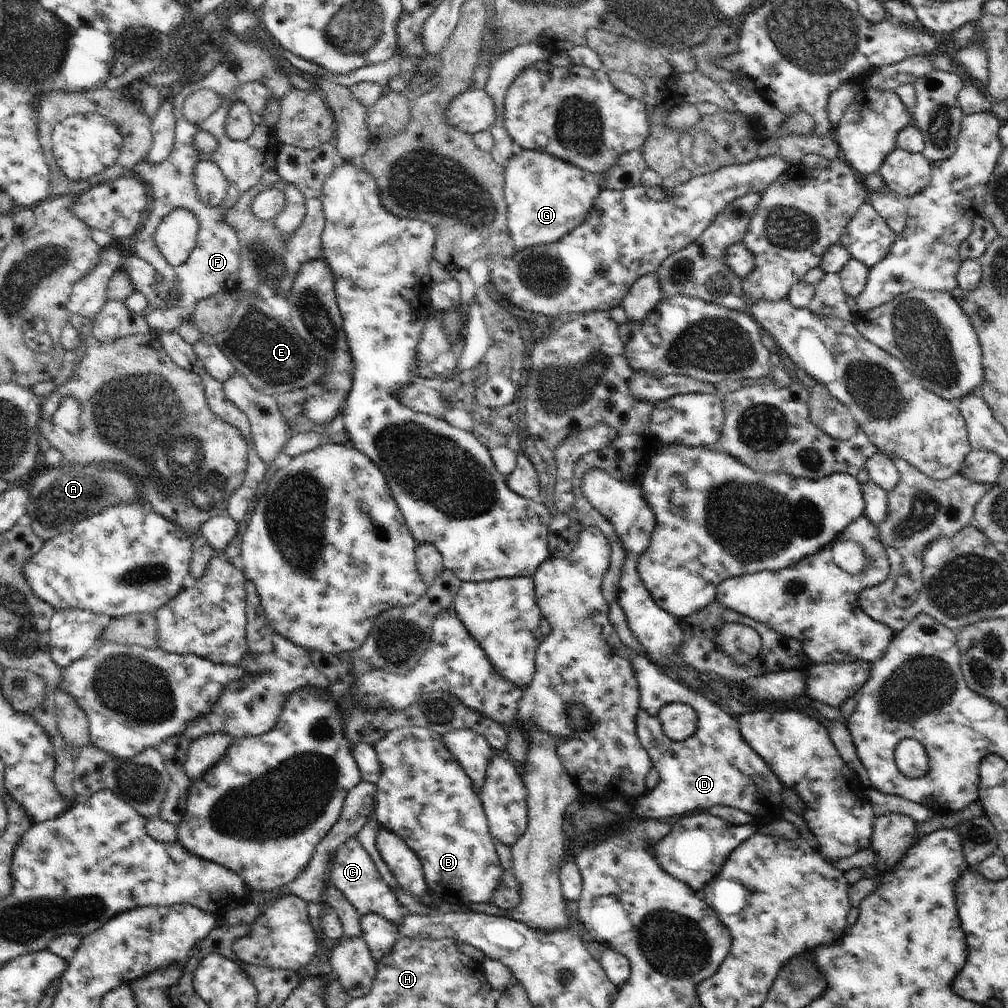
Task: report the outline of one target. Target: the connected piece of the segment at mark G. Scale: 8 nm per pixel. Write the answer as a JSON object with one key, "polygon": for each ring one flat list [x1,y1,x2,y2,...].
{"polygon":[[520,148,516,154,509,156,504,167,504,194,508,209,507,227,511,234,510,245,514,246,514,253,529,246,558,242,588,218,588,211,602,190,597,182,597,176,546,151]]}

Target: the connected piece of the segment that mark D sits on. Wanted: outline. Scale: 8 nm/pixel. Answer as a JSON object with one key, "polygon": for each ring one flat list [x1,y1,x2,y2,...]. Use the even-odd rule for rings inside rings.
{"polygon":[[630,650,627,654,641,690,635,731,660,777,657,786,638,798,635,814,659,821,660,818,672,818,678,814,683,816,720,805,752,814,756,826,782,818,785,807,781,806,781,794,786,786,742,738,737,717,728,716,718,705,688,689,686,684,670,679,646,656],[674,700,682,700,682,703,691,706,698,716,696,734,680,742,672,742,664,734,658,717,662,706]]}

